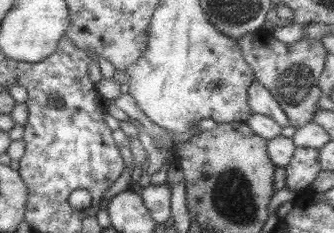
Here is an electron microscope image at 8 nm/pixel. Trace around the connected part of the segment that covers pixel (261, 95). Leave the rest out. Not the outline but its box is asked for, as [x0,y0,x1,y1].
[247,80,289,128]

